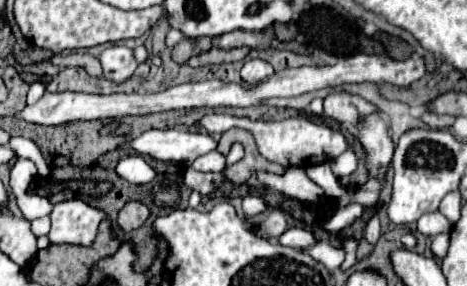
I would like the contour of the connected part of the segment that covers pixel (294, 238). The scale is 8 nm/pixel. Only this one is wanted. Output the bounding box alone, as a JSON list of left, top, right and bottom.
[279,229,317,249]

